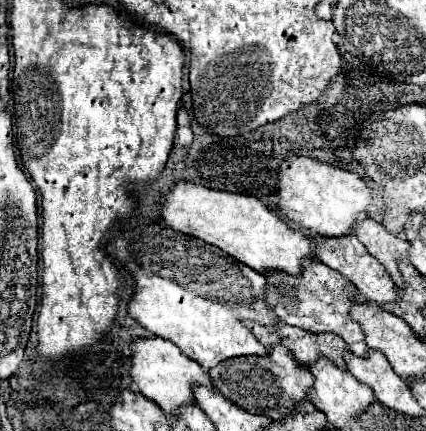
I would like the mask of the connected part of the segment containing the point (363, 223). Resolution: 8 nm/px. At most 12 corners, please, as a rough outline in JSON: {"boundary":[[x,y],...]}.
{"boundary":[[360,219],[352,233],[376,257],[396,287],[398,259],[410,243],[374,219]]}

